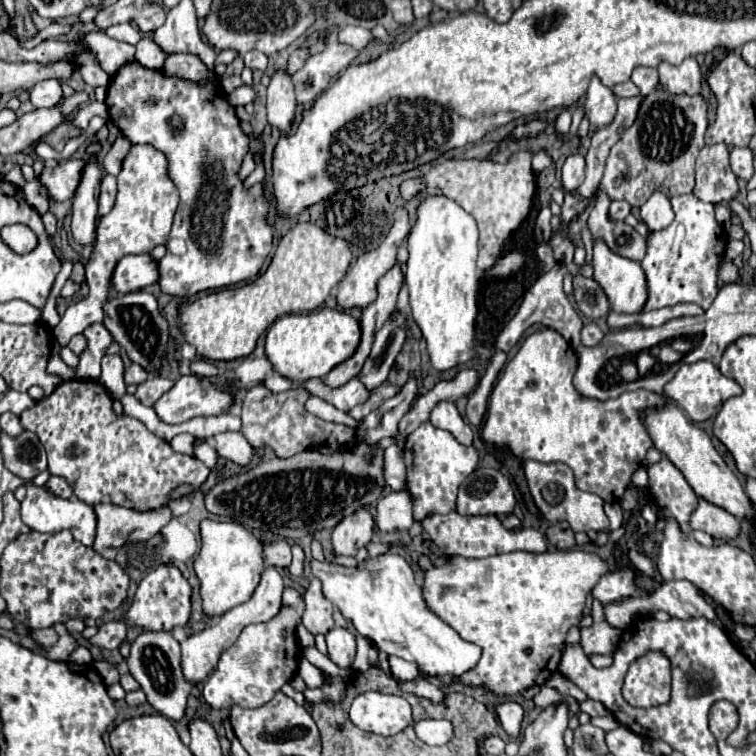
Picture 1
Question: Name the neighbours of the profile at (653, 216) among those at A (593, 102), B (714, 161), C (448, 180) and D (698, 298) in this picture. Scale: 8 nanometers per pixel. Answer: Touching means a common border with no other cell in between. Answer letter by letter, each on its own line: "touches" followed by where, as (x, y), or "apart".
A: apart
B: apart
C: apart
D: touches (673, 218)

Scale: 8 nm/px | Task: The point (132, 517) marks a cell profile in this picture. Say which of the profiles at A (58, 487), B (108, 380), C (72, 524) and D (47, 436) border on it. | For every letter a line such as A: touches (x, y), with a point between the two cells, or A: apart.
A: apart
B: apart
C: touches (96, 525)
D: touches (131, 507)

